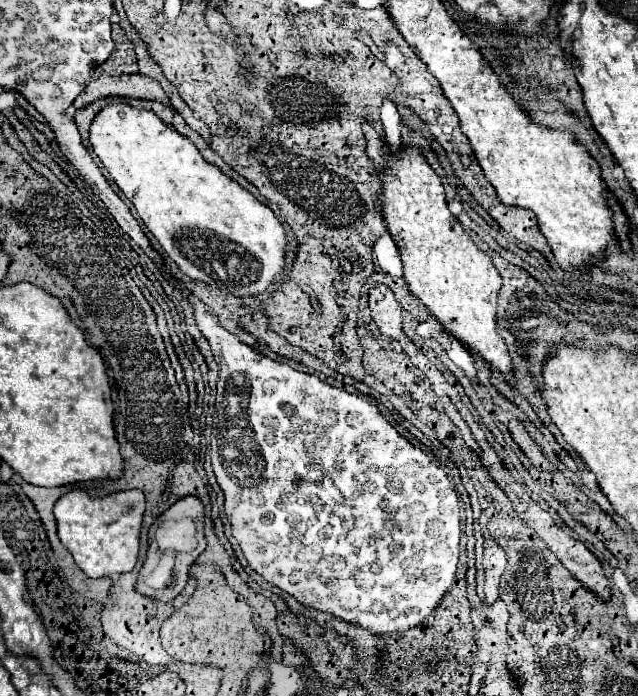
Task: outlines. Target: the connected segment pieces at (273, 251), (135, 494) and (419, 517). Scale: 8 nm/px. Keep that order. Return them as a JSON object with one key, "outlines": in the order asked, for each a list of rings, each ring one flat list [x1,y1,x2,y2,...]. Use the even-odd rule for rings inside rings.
{"outlines":[[[125,103,109,105,93,119,89,141,119,189,135,205,145,227,177,263,181,273,235,297,261,295,279,275,283,275,289,243,287,233,275,213,265,203,257,201,237,181,229,179,215,165,207,163,187,137,179,135,171,125,165,125,153,111,137,109]],[[73,489,61,495,53,507,61,543,69,549,77,567,89,577,117,577,135,569,143,511,145,495,139,489,101,497,91,497,89,489]],[[179,283,179,287,183,289,183,295,191,301,195,309,197,325,201,333,209,339,211,351,219,365,217,401,215,401,213,429,211,429,211,461,213,461,217,483,225,493,225,515,231,521,233,537,237,539,251,569,259,573,273,587,279,587,281,591,293,595,301,605,333,615,345,623,367,629,375,635,387,635,393,631,409,631,417,627,419,623,423,623,439,607,443,595,451,589,457,575,457,563,459,563,461,523,453,523,455,513,459,513,459,501,445,471,439,469,419,447,403,439,373,403,357,395,351,395,345,389,327,385,319,381,315,375,297,371,285,363,277,363,261,355,253,347,241,343,235,335,219,327,215,315,211,315,211,311,207,311,207,307,201,303,201,299,195,297,191,291,187,291,183,283]]]}

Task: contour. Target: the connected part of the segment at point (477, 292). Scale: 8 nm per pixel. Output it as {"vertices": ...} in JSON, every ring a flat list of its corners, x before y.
{"vertices":[[369,123,363,125,363,131,367,137,367,155,381,171,383,195,379,197,379,203,387,221,387,231,399,247,405,273,403,277,411,293,417,295,447,335,453,335,461,345,475,351,479,359,497,373,497,377,513,385,517,377,513,373,511,355,505,339,497,331,497,295,503,283,501,275,447,209,443,185,437,173,423,159,421,151,411,147,401,149,391,157,389,147,385,147,381,135,377,135]]}

